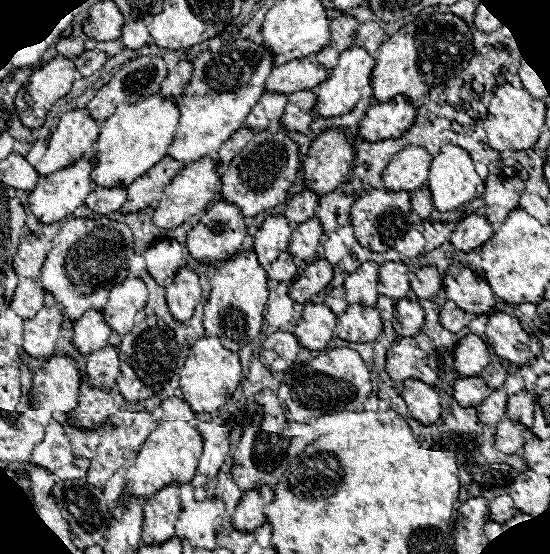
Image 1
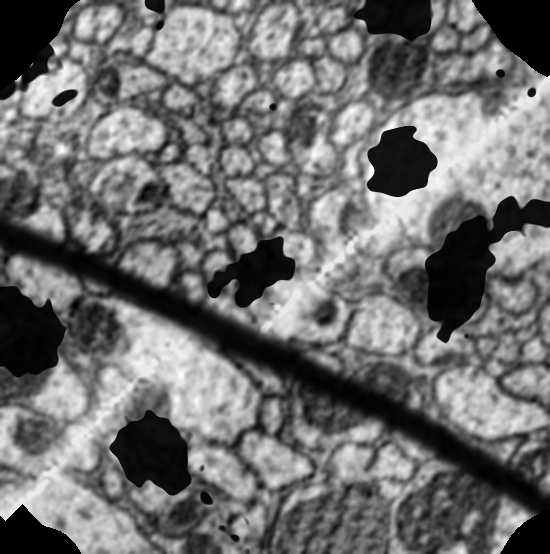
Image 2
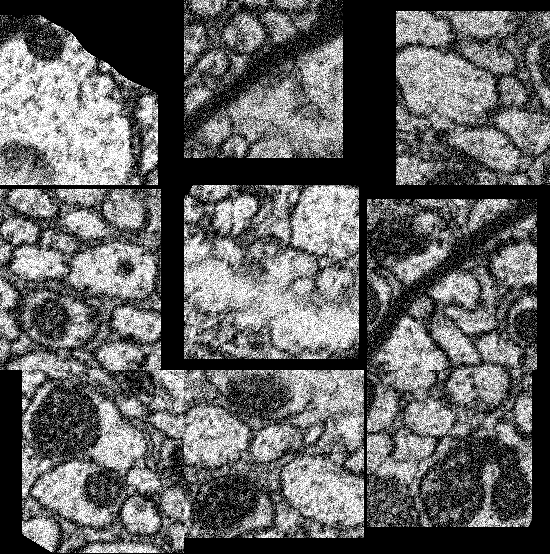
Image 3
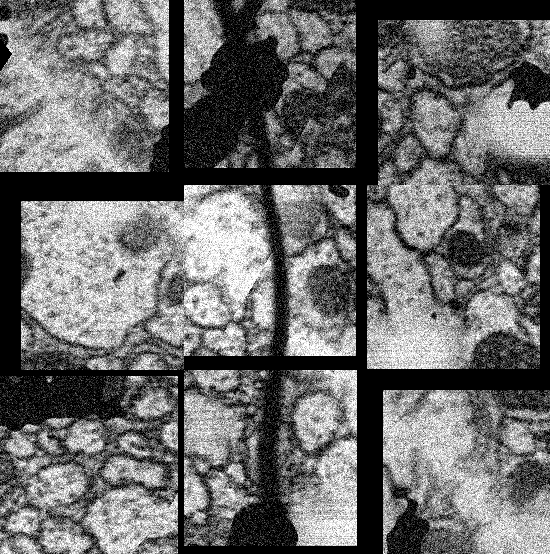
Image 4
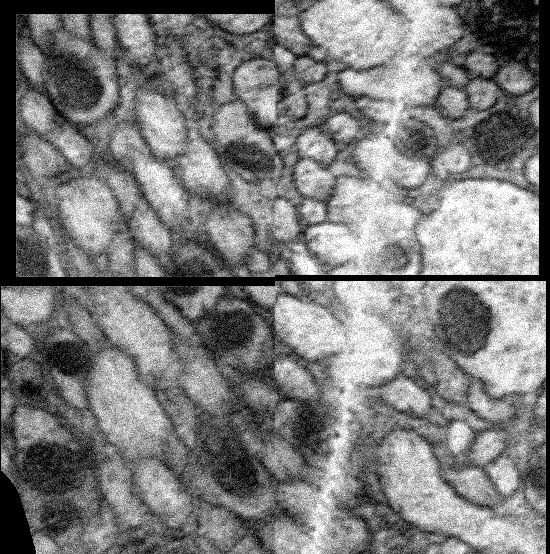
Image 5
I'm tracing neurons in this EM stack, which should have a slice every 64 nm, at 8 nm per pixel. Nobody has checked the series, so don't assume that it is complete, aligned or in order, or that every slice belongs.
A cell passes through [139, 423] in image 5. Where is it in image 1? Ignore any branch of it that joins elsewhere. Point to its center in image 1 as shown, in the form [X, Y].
[134, 139]

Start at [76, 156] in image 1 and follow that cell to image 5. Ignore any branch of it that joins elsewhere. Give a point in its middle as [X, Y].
[117, 488]

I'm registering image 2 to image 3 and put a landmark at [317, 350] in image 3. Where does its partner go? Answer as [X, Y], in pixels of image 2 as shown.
[129, 155]

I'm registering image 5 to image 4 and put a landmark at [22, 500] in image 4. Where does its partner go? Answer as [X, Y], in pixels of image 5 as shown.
[461, 11]

